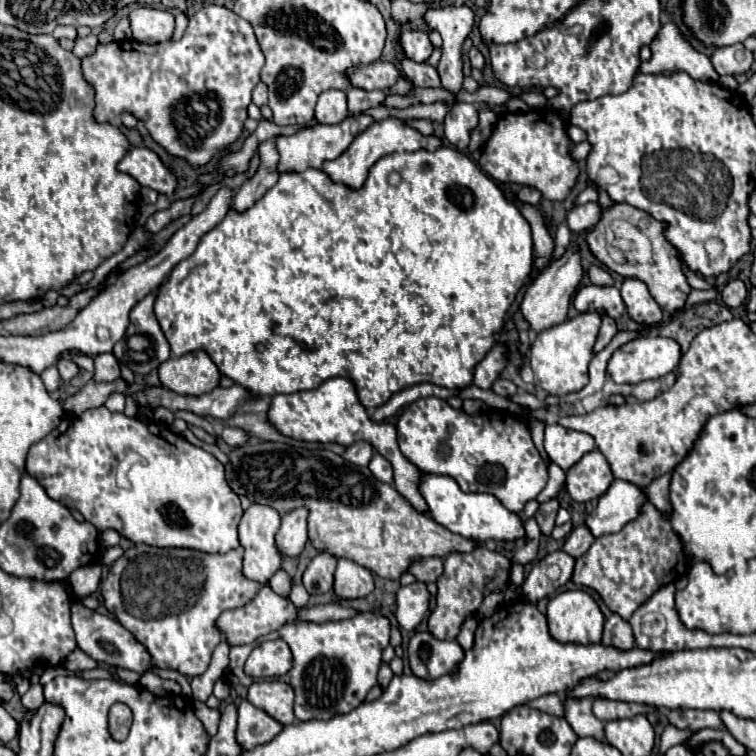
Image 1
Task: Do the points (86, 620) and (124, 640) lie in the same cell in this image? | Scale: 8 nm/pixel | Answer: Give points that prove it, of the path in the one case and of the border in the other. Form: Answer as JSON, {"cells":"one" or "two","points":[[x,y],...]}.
{"cells":"one","points":[[108,628]]}

